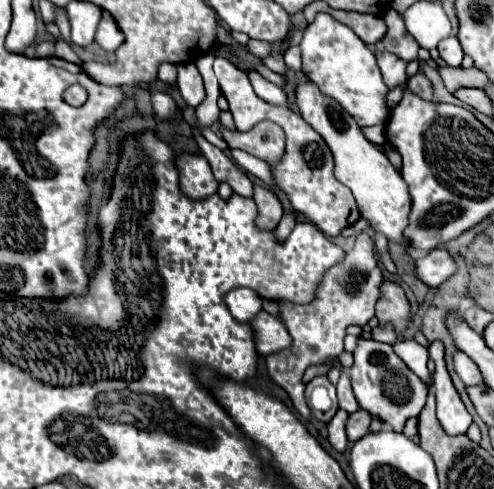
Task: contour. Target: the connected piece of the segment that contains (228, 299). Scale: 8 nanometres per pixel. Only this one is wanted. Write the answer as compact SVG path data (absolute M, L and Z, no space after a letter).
M248 287L232 289L224 297L224 303L228 305L228 311L232 313L232 317L236 317L236 321L240 323L248 323L262 309L262 299L258 303L258 293L254 293Z

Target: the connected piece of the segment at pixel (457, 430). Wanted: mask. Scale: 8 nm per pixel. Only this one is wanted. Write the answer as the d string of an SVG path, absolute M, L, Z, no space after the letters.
M434 341L430 347L430 359L434 361L436 369L434 369L434 391L436 391L436 415L438 421L444 429L444 433L448 433L450 437L456 435L464 435L466 429L472 423L470 413L466 411L464 403L460 401L452 379L446 371L446 363L444 363L444 347L440 341Z

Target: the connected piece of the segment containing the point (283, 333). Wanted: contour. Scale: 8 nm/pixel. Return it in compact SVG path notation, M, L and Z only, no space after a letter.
M260 311L252 319L252 329L256 329L256 351L258 355L270 355L280 349L290 347L292 337L286 327L266 311Z

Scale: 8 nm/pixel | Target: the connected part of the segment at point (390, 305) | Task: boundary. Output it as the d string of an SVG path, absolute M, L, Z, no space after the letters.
M384 281L382 283L382 297L376 303L376 317L380 325L394 323L396 331L404 331L410 321L410 303L400 285Z

